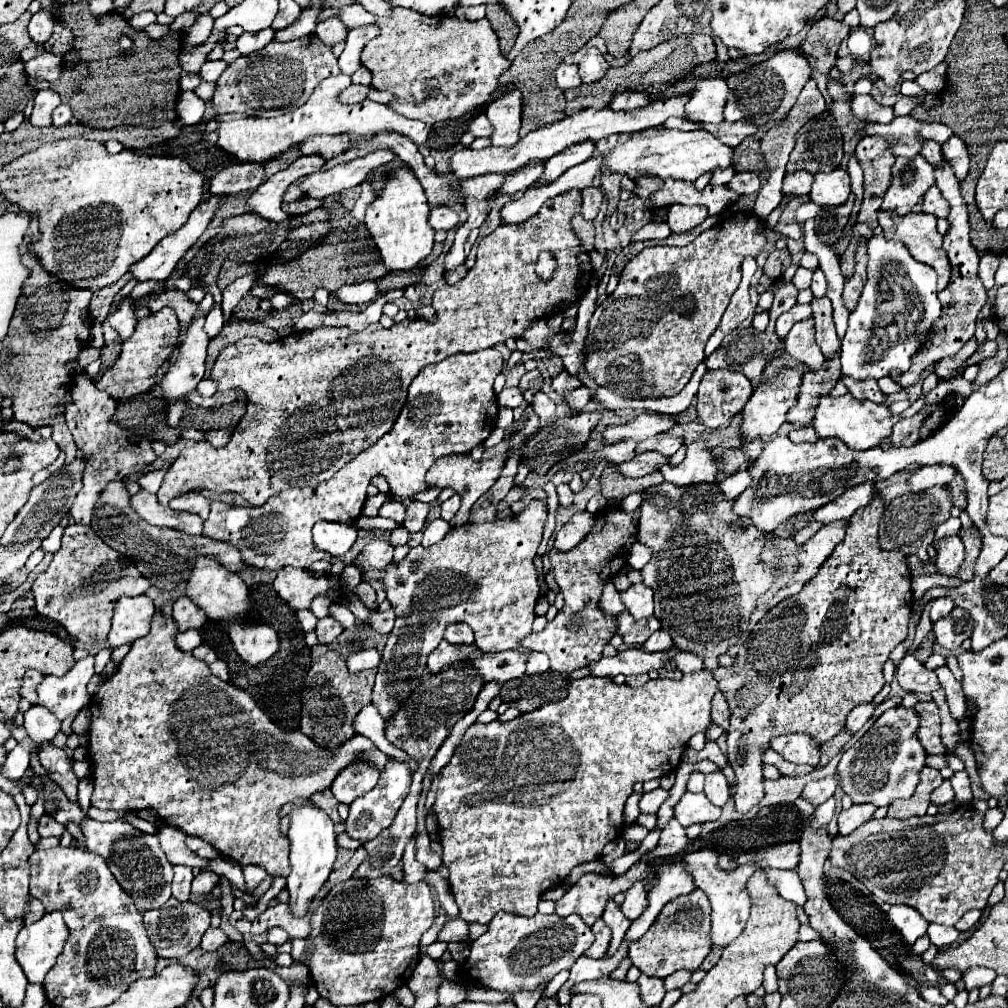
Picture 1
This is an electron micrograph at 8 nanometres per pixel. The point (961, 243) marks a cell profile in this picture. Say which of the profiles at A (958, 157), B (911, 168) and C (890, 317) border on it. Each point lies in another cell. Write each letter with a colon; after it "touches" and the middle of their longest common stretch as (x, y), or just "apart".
A: touches (951, 168)
B: touches (933, 174)
C: touches (927, 342)

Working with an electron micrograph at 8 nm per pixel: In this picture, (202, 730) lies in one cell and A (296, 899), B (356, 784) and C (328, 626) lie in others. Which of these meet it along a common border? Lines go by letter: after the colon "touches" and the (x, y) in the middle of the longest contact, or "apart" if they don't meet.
A: touches (288, 855)
B: touches (354, 760)
C: apart

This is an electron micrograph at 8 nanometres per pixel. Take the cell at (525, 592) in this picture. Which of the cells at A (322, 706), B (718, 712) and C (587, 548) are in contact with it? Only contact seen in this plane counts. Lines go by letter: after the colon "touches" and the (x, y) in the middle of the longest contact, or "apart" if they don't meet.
A: touches (372, 686)
B: apart
C: touches (536, 650)

